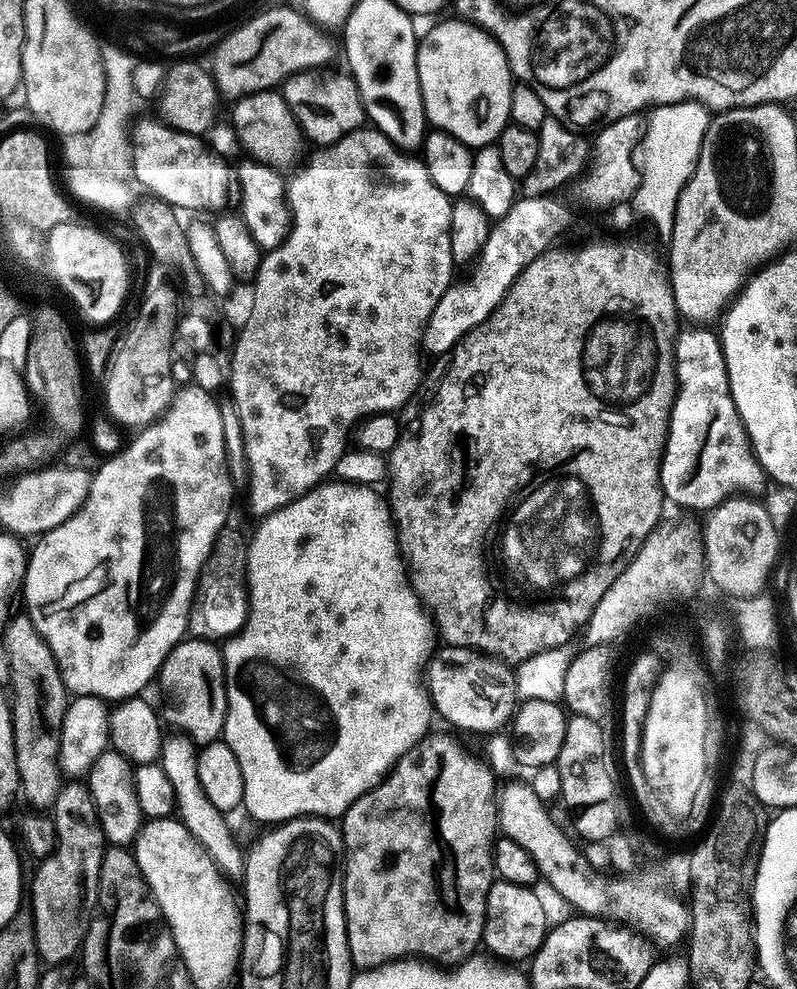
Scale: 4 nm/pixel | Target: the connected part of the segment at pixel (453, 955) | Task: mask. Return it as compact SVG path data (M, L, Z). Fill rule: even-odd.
M429 734L419 740L412 749L385 776L384 781L374 790L362 794L344 811L342 835L344 837L344 917L348 949L352 963L357 969L376 968L397 958L427 958L440 966L455 966L467 960L481 947L484 938L486 918L486 898L494 879L496 864L492 853L498 839L498 776L489 767L487 759L475 756L468 748L463 748L452 736Z

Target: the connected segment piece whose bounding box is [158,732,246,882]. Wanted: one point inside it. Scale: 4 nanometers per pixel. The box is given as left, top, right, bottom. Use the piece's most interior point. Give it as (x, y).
(178, 757)

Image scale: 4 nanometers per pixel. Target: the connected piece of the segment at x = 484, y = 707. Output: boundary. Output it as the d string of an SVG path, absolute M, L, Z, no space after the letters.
M441 647L428 663L426 687L435 715L464 732L499 733L518 705L515 671L503 660L474 648Z

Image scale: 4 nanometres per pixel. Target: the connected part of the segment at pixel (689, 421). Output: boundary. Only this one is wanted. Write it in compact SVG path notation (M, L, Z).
M692 326L681 331L676 337L676 401L672 403L672 421L668 427L668 441L664 447L664 457L660 467L660 484L665 497L677 504L680 510L717 508L724 500L741 494L760 494L766 485L764 467L752 449L752 443L744 429L742 418L734 406L734 398L728 381L728 371L724 361L724 346L717 333L704 326Z

